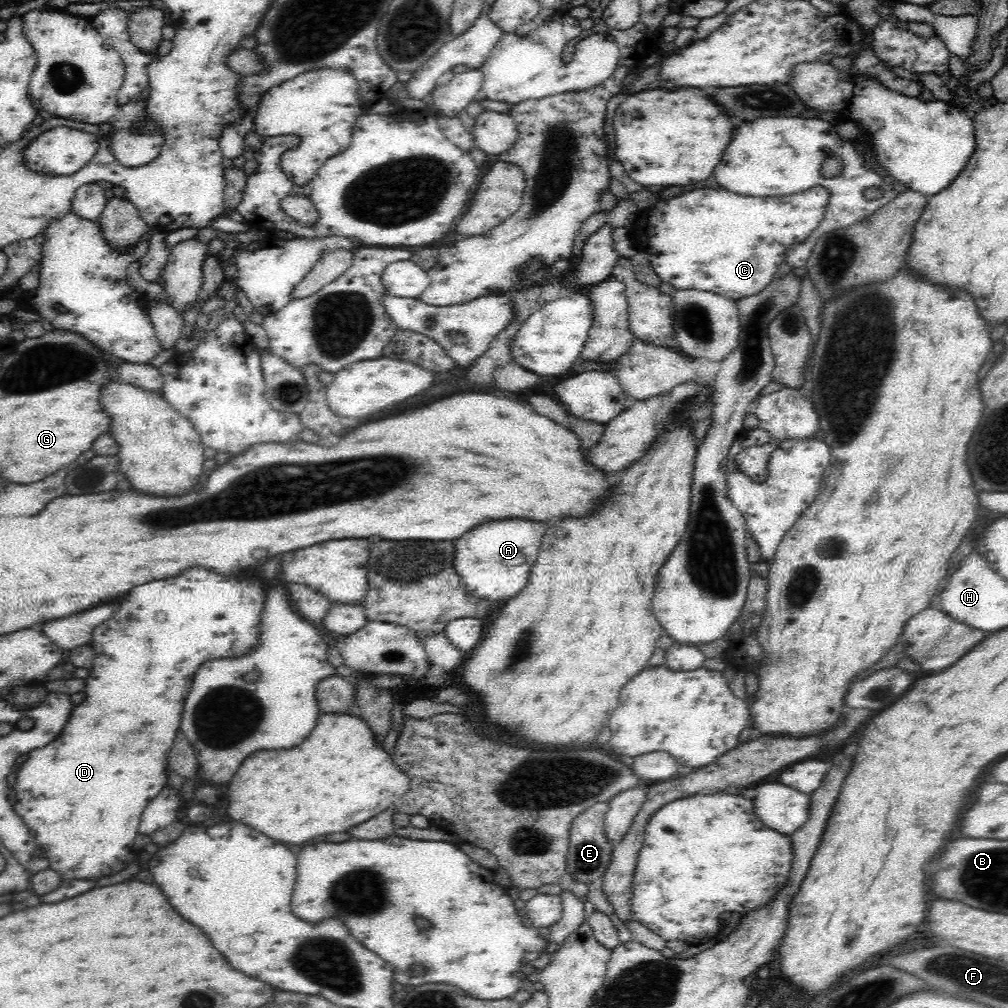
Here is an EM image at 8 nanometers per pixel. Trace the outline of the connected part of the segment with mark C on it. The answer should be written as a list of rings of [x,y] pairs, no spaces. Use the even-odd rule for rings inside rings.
[[[824,187],[812,188],[798,194],[790,196],[770,196],[770,198],[750,198],[750,196],[738,196],[732,192],[726,192],[722,188],[700,188],[700,190],[692,190],[686,192],[682,196],[676,198],[668,198],[662,200],[650,208],[644,208],[639,212],[638,218],[630,226],[630,232],[634,240],[638,243],[640,251],[646,252],[650,259],[652,270],[662,279],[662,282],[669,282],[677,290],[698,290],[704,292],[713,292],[714,294],[725,296],[726,298],[738,299],[758,294],[760,290],[768,286],[774,276],[778,266],[785,262],[785,249],[790,248],[793,244],[801,243],[806,240],[813,230],[820,224],[824,218],[829,202],[828,191]]]

